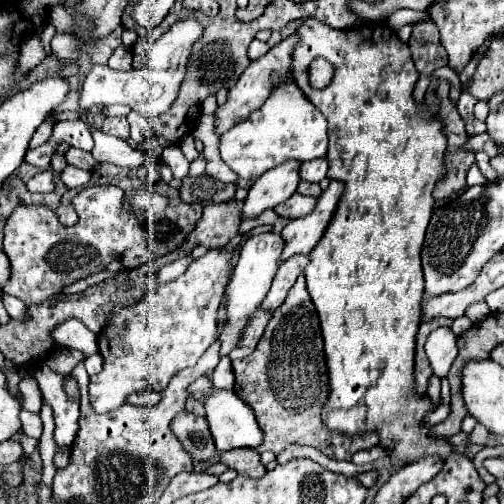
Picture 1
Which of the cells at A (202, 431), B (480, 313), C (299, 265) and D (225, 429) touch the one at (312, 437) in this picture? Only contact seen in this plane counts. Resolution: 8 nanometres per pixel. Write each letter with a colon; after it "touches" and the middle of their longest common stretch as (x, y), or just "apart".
A: apart
B: apart
C: touches (288, 292)
D: touches (253, 414)

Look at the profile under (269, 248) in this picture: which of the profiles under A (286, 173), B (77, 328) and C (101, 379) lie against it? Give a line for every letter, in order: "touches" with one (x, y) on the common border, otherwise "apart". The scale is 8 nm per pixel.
A: apart
B: apart
C: touches (223, 293)

